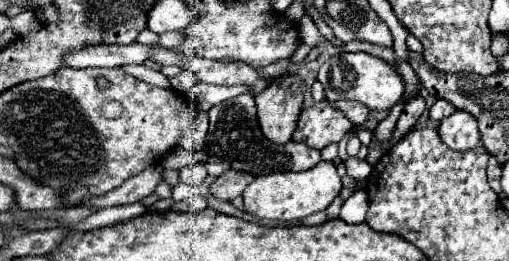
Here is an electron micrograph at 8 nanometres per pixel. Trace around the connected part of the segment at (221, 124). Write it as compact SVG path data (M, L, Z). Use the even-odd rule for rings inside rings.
M239 95L233 99L227 99L209 111L209 133L207 133L207 143L205 149L199 153L183 151L183 149L173 149L169 155L163 159L165 169L181 169L191 163L221 163L231 169L243 169L253 175L269 175L269 173L283 173L283 171L307 171L315 167L321 161L321 153L303 145L289 141L285 145L271 145L257 123L255 115L255 99L253 95Z

